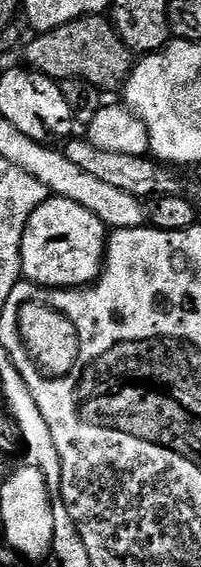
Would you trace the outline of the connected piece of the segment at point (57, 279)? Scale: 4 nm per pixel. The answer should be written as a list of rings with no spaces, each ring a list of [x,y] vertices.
[[[47,197],[35,209],[28,225],[24,229],[22,238],[22,274],[31,283],[39,287],[52,287],[55,289],[81,289],[93,284],[102,274],[106,257],[106,244],[108,242],[108,228],[102,223],[92,209],[86,209],[76,201]]]

